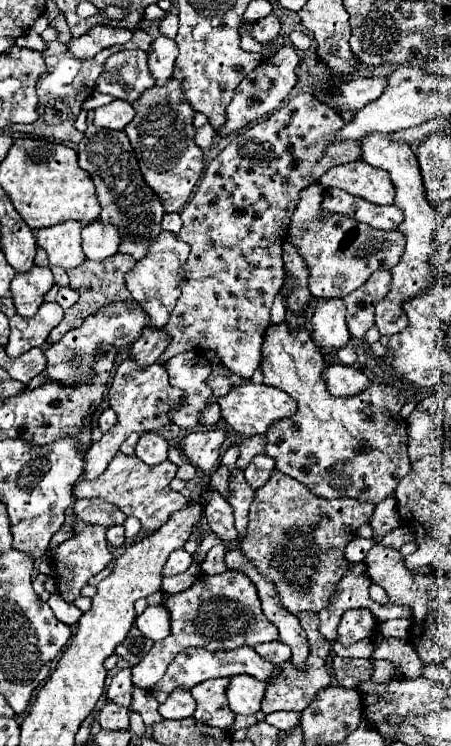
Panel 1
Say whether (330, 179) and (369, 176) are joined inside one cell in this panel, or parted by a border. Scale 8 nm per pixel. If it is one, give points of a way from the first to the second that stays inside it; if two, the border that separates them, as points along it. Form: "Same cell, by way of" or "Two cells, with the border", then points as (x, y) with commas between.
Same cell, by way of (350, 187)

